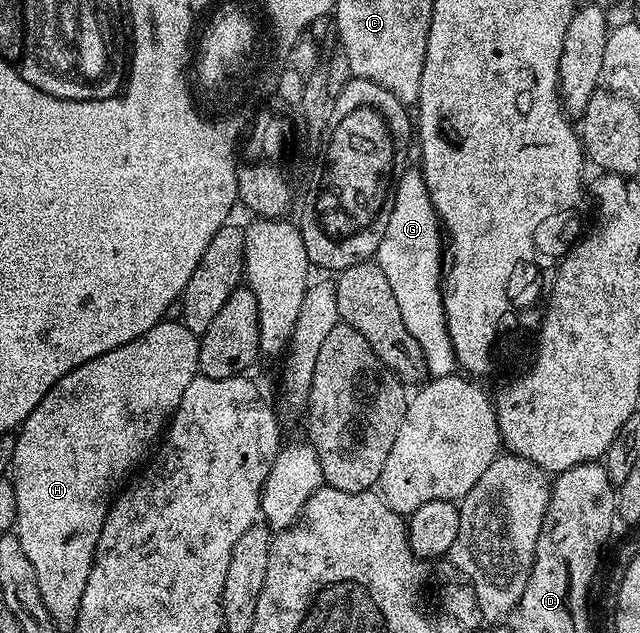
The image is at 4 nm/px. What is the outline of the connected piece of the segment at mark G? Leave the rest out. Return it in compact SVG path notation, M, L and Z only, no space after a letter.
M416 168L407 169L400 175L395 188L394 207L390 212L389 224L386 224L386 236L382 236L382 244L378 244L375 261L386 272L386 280L394 292L394 300L398 300L398 309L402 312L402 321L414 340L418 340L418 348L422 348L422 356L426 356L426 368L432 378L441 378L457 373L454 344L450 344L450 332L446 328L446 316L442 304L442 259L446 254L446 242L442 237L440 220L430 200L425 186L423 174Z

